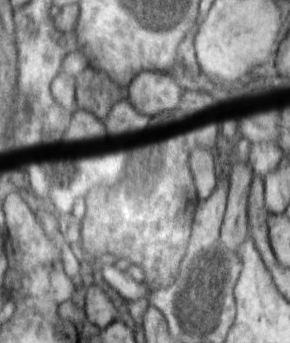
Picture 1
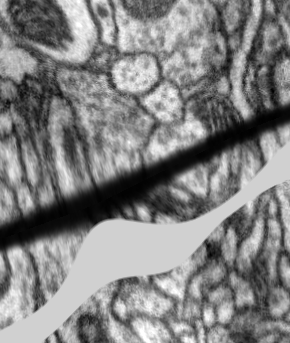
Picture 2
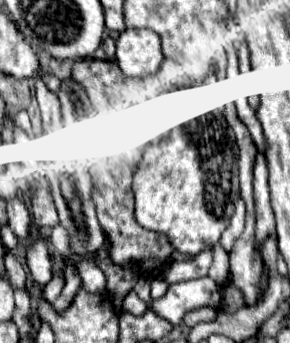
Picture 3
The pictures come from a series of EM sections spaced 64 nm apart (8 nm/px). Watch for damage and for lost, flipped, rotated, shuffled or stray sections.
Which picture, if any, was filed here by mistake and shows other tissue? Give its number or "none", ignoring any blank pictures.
none

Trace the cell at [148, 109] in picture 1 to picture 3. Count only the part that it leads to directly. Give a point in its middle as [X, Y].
[139, 50]

